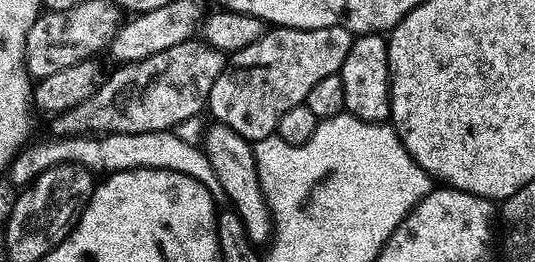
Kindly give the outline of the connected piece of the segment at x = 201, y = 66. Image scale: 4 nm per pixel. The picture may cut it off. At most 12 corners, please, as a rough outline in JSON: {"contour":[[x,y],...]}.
{"contour":[[201,39],[131,64],[157,130],[207,108],[228,57]]}

